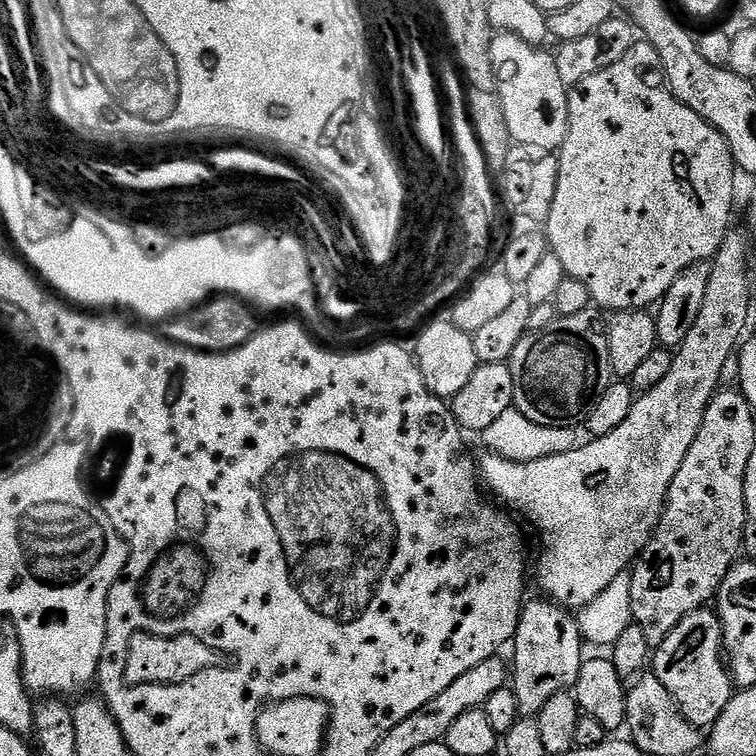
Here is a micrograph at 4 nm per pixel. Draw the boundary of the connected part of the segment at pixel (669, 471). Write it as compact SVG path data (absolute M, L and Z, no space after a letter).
M736 230L729 231L710 265L710 286L706 286L702 311L690 334L686 334L686 342L675 349L672 368L656 386L635 397L630 414L626 414L626 422L622 422L618 430L589 439L589 444L581 443L566 454L547 456L534 462L514 462L491 454L479 457L478 476L487 491L489 488L501 505L509 504L504 506L513 513L521 512L540 531L540 548L544 553L540 556L536 576L540 579L541 590L545 592L541 593L565 609L585 608L594 597L600 596L614 578L629 571L630 565L647 546L648 539L656 533L670 482L674 482L674 474L678 474L682 458L686 458L690 446L694 446L706 406L721 387L720 375L724 372L724 363L733 359L745 335L748 307L752 304L752 292L748 289L748 244Z

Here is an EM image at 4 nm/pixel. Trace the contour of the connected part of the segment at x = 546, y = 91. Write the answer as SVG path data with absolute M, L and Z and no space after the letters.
M509 32L493 35L490 46L490 60L494 64L497 75L496 94L502 102L502 110L506 114L506 126L510 126L513 145L524 148L540 148L541 153L548 154L559 149L566 138L568 129L568 89L564 87L562 78L558 78L558 66L555 55L551 51L543 52L543 47L527 44Z

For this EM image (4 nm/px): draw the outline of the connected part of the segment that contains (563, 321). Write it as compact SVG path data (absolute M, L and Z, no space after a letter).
M589 310L559 317L549 328L529 332L522 342L518 342L510 361L514 374L514 407L526 414L530 422L551 428L576 428L583 425L600 395L614 383L608 337L602 324L596 321L595 314L595 311Z

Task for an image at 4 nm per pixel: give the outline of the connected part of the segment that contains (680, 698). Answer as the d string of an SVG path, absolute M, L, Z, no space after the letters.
M705 606L682 618L651 653L650 672L670 690L670 698L695 728L711 729L734 695L734 681L724 655L724 635L715 611Z

